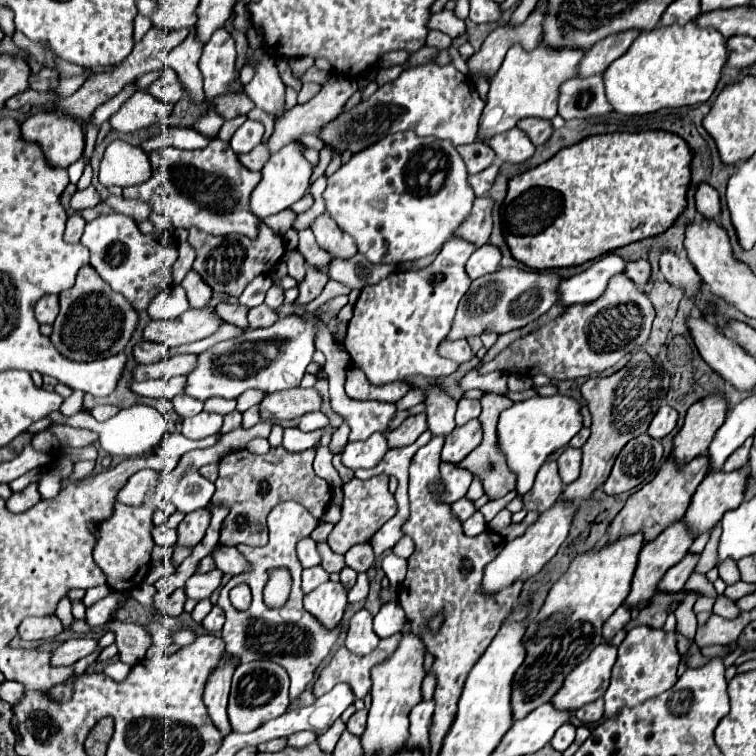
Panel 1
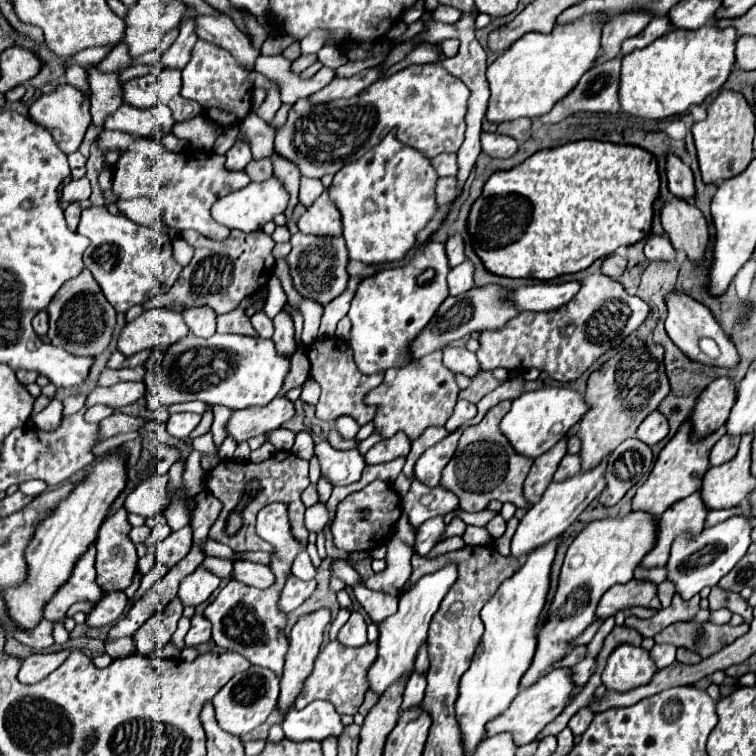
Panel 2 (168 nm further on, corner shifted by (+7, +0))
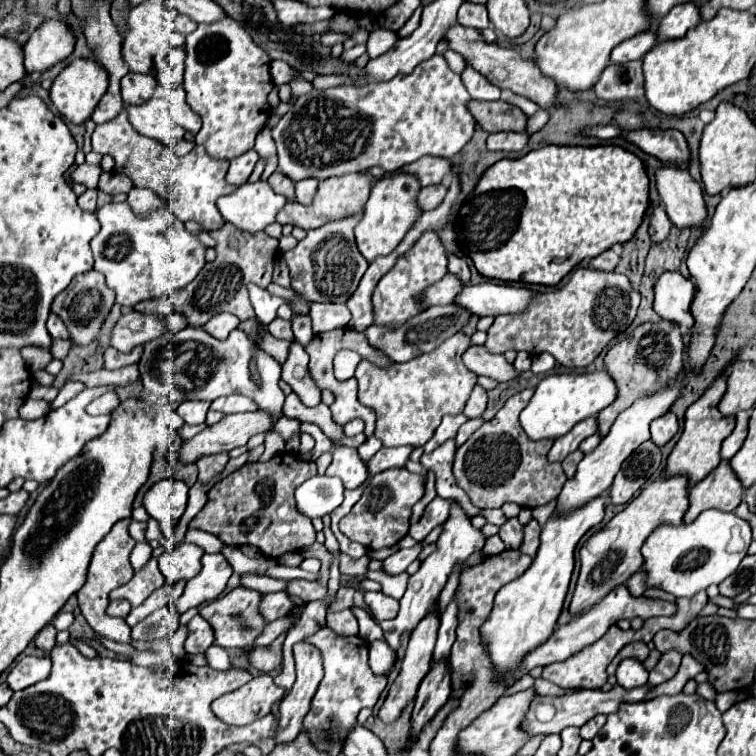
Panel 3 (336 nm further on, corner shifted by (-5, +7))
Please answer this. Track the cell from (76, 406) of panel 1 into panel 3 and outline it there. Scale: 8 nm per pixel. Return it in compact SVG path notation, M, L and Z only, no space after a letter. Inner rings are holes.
M28 399L28 401L20 407L20 417L22 417L22 419L38 419L38 417L46 415L48 411L52 411L48 401L32 401L32 399Z

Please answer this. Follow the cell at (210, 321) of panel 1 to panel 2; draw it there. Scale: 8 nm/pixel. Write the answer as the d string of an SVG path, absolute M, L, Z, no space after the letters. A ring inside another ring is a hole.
M166 308L146 310L122 328L118 336L118 350L124 356L132 356L140 350L152 350L156 346L168 348L188 332L190 330L180 312Z

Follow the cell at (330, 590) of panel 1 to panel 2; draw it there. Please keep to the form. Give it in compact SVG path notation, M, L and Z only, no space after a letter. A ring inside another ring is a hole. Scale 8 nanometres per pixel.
M326 608L318 610L318 612L312 612L308 616L302 616L296 626L292 628L292 634L290 634L290 642L288 642L288 652L286 652L286 662L284 662L284 672L282 672L282 680L280 680L280 700L278 700L278 712L282 716L286 716L286 712L292 710L294 706L294 700L298 698L298 692L304 688L304 682L306 678L310 676L312 672L312 666L314 666L314 660L320 652L320 644L322 644L322 632L324 628L330 624L332 616Z

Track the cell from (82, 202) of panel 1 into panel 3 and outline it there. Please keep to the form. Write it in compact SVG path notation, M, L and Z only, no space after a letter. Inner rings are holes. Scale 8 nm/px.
M82 163L78 165L74 171L72 171L72 181L74 183L82 183L86 185L88 189L96 189L98 187L98 177L100 177L102 169L98 165L88 165L88 163Z

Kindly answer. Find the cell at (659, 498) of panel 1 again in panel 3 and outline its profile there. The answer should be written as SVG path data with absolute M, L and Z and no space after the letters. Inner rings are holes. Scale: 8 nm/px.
M718 377L708 387L708 393L704 393L704 397L700 397L700 401L696 401L688 407L686 419L684 419L684 431L666 461L666 469L664 469L666 477L686 475L688 485L692 487L692 485L700 483L708 473L712 473L720 465L720 461L722 461L720 459L720 445L734 431L734 423L736 423L734 417L724 417L716 407L720 397L724 395L724 389L726 389L726 381L724 381L724 377Z

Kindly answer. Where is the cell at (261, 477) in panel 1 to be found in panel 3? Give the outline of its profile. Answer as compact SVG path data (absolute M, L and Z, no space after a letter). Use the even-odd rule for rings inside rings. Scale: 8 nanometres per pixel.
M280 453L266 463L246 465L230 473L208 491L208 503L190 521L190 527L220 537L228 545L256 545L266 557L280 557L288 551L302 551L316 541L312 521L296 507L294 491L308 477L316 475L314 461L302 461L298 453Z

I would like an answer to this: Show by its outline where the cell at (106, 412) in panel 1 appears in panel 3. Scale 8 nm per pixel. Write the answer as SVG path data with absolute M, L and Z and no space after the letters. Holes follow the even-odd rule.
M108 391L88 405L88 413L90 415L104 415L104 413L110 415L118 405L120 405L120 399L118 399L116 391Z

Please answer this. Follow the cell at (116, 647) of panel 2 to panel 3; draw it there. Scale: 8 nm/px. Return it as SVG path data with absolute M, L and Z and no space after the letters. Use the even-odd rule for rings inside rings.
M122 519L118 521L112 531L104 537L104 541L100 541L100 545L96 547L96 553L90 561L90 569L88 569L88 581L86 585L78 591L78 605L82 609L82 615L86 617L86 621L90 623L90 627L94 631L98 631L98 635L112 639L116 643L132 643L132 629L126 625L124 619L116 619L116 617L108 617L106 615L106 607L108 607L108 595L112 589L128 583L132 579L132 565L130 565L130 553L136 545L136 541L132 541L130 533L128 533L128 525L130 519Z

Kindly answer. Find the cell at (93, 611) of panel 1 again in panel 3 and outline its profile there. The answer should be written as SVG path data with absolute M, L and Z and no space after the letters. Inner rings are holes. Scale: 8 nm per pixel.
M118 599L118 601L112 601L108 605L108 615L112 615L112 617L126 617L130 613L130 609L132 609L132 605L128 601Z

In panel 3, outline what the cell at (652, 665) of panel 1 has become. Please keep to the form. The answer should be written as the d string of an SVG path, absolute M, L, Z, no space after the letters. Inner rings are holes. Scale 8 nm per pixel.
M630 657L618 665L616 679L618 679L618 685L622 685L624 689L640 687L640 685L646 685L646 681L648 681L648 669L644 667L642 661Z

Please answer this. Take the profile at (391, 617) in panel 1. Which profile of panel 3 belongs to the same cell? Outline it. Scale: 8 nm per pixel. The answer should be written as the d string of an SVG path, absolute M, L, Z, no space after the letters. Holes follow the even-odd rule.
M386 641L370 643L370 667L374 673L390 673L392 669L392 651Z

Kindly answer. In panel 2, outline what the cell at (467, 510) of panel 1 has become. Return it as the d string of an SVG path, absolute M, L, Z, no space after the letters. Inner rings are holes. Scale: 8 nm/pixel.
M436 516L436 518L432 518L432 520L426 520L418 530L416 530L416 540L414 540L414 552L416 554L420 554L420 556L426 556L432 548L434 548L434 544L436 544L436 540L440 538L440 534L444 532L444 528L446 528L446 524L444 524L444 518L442 516Z

